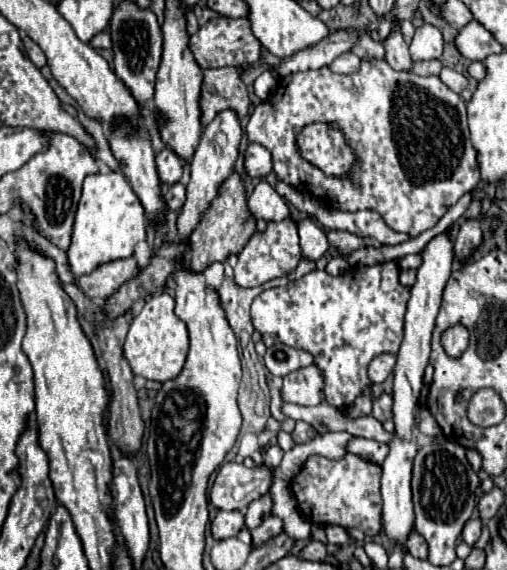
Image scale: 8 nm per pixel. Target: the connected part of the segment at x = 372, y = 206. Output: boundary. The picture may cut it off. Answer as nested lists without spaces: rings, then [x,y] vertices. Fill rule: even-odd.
[[[363,60],[355,74],[335,74],[327,66],[319,70],[295,72],[279,78],[273,96],[261,102],[247,122],[249,142],[259,142],[273,154],[273,172],[293,188],[305,188],[315,198],[325,200],[337,210],[373,210],[381,214],[385,224],[395,232],[419,236],[433,228],[441,216],[465,194],[481,182],[475,148],[469,140],[465,102],[459,94],[449,90],[439,76],[417,76],[413,72],[395,72],[385,60]],[[323,122],[339,128],[347,144],[355,152],[355,164],[345,176],[327,176],[323,170],[305,160],[297,146],[297,136],[303,126]]]

